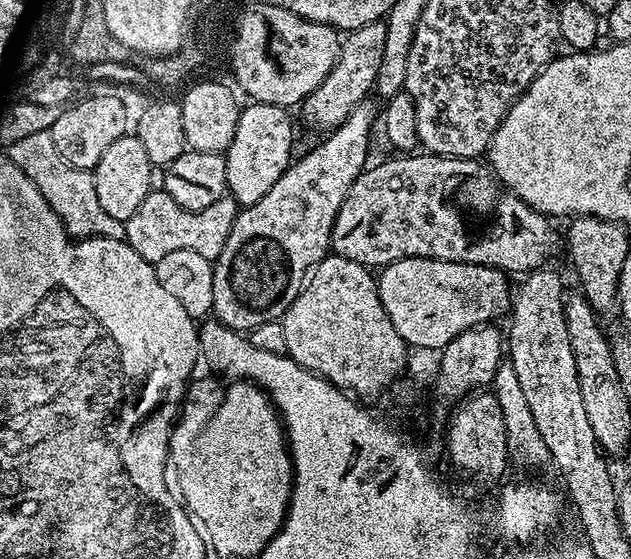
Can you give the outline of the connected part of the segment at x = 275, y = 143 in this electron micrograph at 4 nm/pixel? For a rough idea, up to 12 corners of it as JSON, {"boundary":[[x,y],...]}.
{"boundary":[[249,102],[224,155],[227,194],[262,201],[293,162],[289,108]]}

